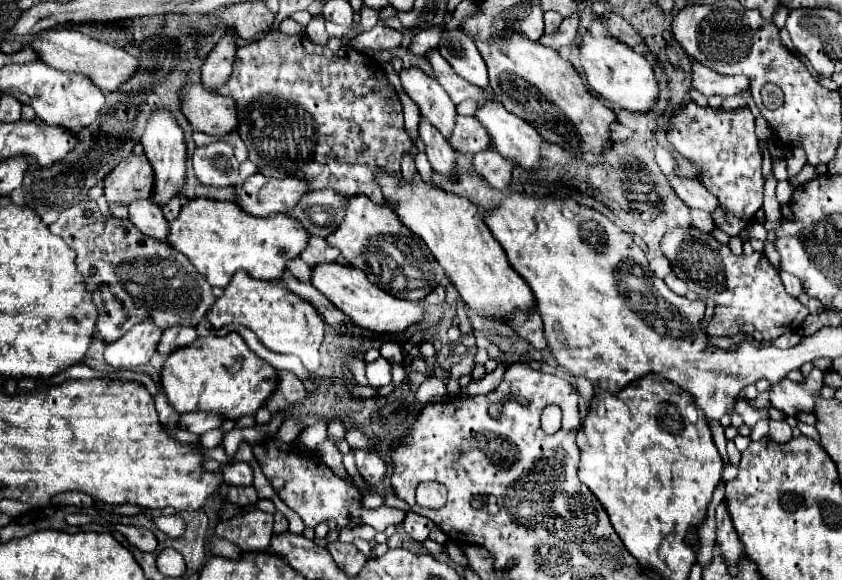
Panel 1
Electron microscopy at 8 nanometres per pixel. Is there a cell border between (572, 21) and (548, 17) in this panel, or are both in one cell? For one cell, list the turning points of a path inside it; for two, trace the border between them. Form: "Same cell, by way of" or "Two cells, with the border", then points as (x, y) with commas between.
Two cells, with the border (545, 34), (557, 32), (559, 26), (561, 25), (561, 22), (564, 20), (564, 17)

